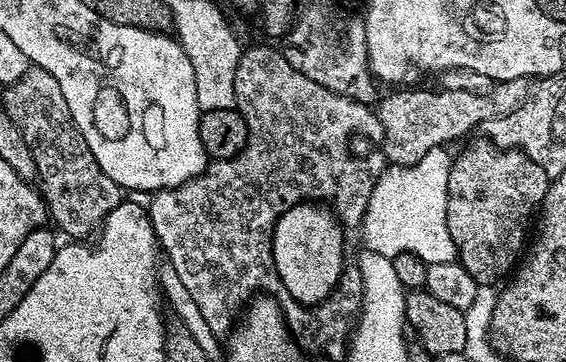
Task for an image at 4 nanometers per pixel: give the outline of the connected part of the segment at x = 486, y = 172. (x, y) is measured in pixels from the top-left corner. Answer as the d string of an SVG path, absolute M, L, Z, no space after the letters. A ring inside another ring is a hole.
M486 138L480 141L480 144L471 144L460 156L454 157L449 174L447 221L449 234L459 252L459 263L465 270L469 270L476 284L486 286L501 279L507 271L510 273L516 267L529 240L527 227L530 224L532 227L533 217L543 197L544 172L540 164L535 164L524 152L504 150Z

